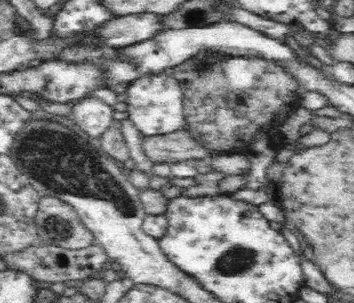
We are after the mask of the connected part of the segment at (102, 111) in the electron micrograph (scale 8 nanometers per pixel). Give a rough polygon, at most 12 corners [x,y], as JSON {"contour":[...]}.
{"contour":[[101,99],[73,105],[71,123],[101,139],[113,125],[115,109]]}

